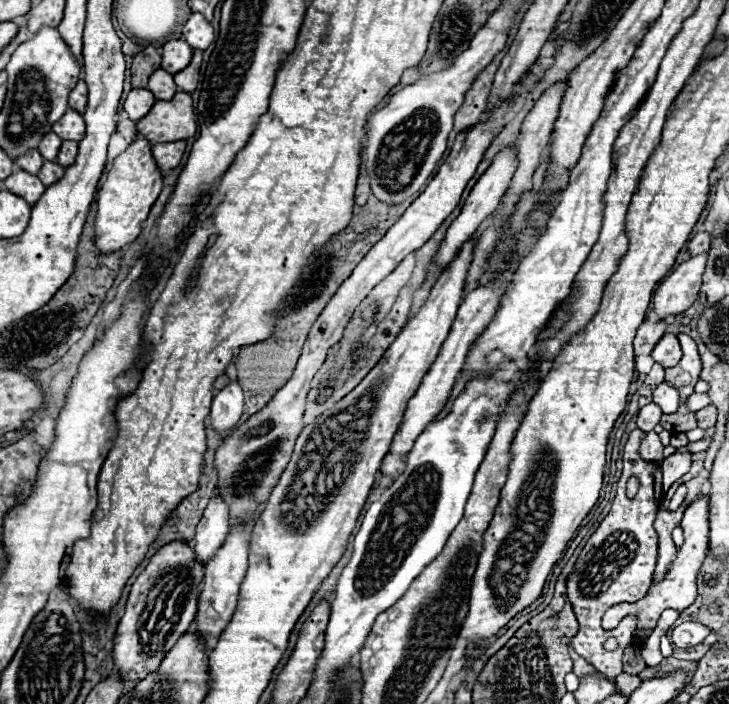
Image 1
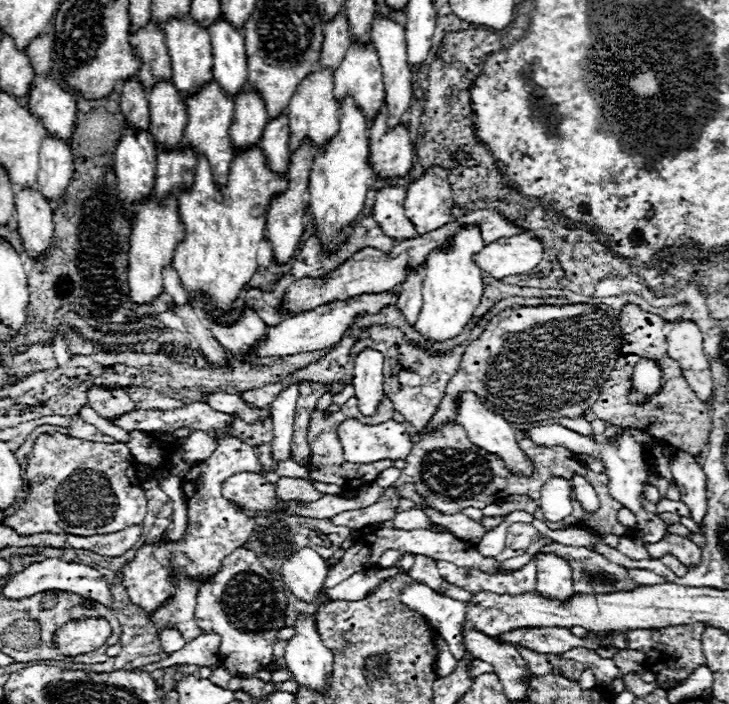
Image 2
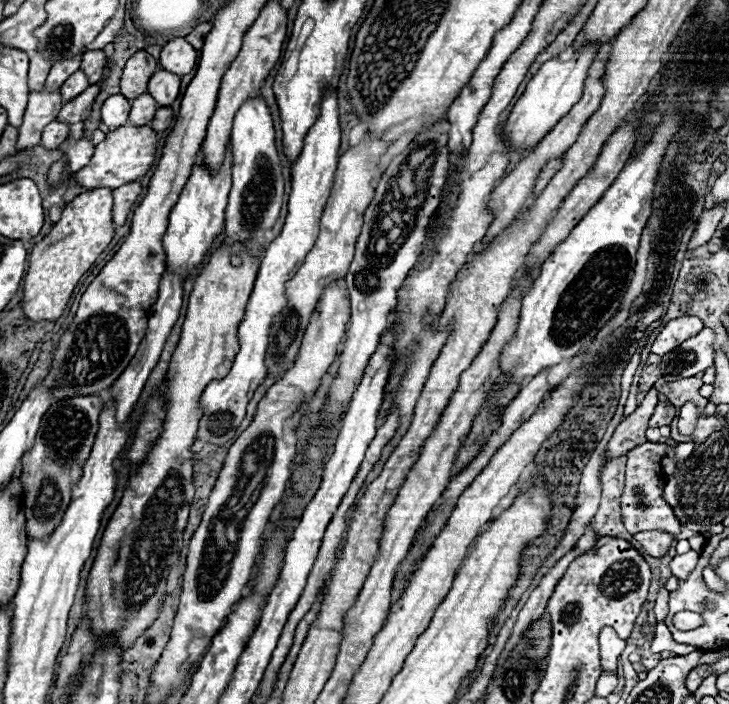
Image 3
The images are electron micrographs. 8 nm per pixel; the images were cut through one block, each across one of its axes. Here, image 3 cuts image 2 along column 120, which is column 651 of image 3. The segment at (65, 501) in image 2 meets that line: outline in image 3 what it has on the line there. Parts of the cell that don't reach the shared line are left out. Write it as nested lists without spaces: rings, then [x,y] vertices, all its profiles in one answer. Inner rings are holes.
[[[646,442],[626,454],[628,464],[626,464],[626,482],[624,482],[624,492],[622,492],[622,520],[624,526],[630,534],[636,532],[646,532],[650,528],[662,528],[664,532],[678,534],[680,532],[680,522],[674,516],[670,504],[662,500],[662,488],[666,484],[666,476],[660,468],[660,458],[668,452],[666,444],[654,444]]]

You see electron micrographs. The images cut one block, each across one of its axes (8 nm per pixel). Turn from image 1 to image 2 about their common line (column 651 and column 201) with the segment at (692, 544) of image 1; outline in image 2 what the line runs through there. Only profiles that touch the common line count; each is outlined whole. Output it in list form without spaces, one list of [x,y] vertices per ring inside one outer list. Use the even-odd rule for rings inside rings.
[[[238,548],[238,550],[236,550],[236,552],[232,552],[228,558],[224,558],[222,568],[220,568],[220,572],[214,576],[214,580],[212,580],[210,584],[206,584],[206,586],[202,586],[202,588],[200,588],[200,592],[198,592],[198,604],[196,604],[196,620],[198,620],[198,626],[200,626],[206,634],[214,632],[214,634],[218,634],[218,636],[220,636],[218,660],[222,662],[222,666],[224,666],[230,674],[234,674],[234,676],[256,676],[256,672],[266,670],[266,668],[268,668],[268,664],[272,664],[272,662],[274,662],[272,648],[274,648],[274,642],[276,642],[278,630],[286,626],[286,614],[284,614],[284,610],[286,610],[286,590],[284,590],[284,584],[282,584],[280,580],[276,580],[276,578],[274,578],[274,576],[272,576],[272,574],[270,574],[262,564],[260,564],[258,556],[256,556],[252,550],[248,550],[248,548]]]

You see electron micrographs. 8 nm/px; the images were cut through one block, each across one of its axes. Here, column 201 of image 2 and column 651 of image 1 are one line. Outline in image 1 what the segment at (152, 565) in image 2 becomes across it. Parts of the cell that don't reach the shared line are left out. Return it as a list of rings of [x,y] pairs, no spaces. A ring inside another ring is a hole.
[[[634,430],[624,446],[624,468],[618,480],[618,492],[612,502],[608,516],[602,520],[600,528],[590,536],[588,544],[584,546],[578,562],[574,564],[574,572],[568,576],[568,600],[572,610],[580,622],[578,634],[572,638],[572,648],[580,654],[588,664],[596,668],[598,674],[606,678],[616,678],[622,672],[622,650],[632,644],[632,634],[636,630],[636,616],[622,620],[622,626],[614,630],[604,630],[600,626],[606,608],[618,602],[636,602],[646,596],[652,584],[652,574],[656,566],[658,554],[658,534],[654,530],[654,518],[662,500],[662,470],[654,462],[646,462],[638,454],[640,440],[644,438],[642,430]],[[630,476],[636,476],[640,486],[634,498],[626,496],[626,482]],[[608,638],[618,640],[618,648],[606,652],[602,644]]]

